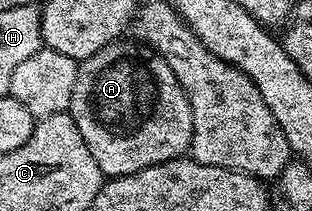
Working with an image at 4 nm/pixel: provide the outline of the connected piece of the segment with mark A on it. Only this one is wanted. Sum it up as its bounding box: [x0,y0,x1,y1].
[70,43,192,179]

